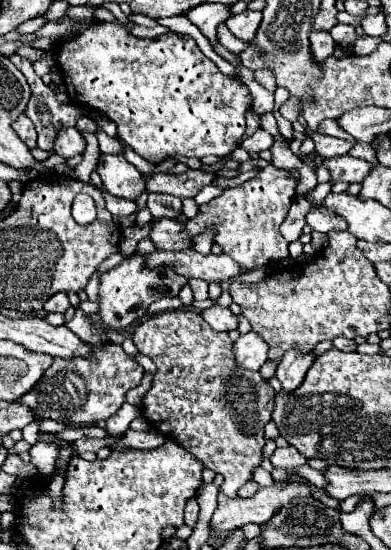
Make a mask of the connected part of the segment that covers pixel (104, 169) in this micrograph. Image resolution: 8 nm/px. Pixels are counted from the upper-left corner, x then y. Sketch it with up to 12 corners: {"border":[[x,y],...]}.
{"border":[[102,155],[96,171],[110,195],[136,201],[142,173],[122,155]]}

